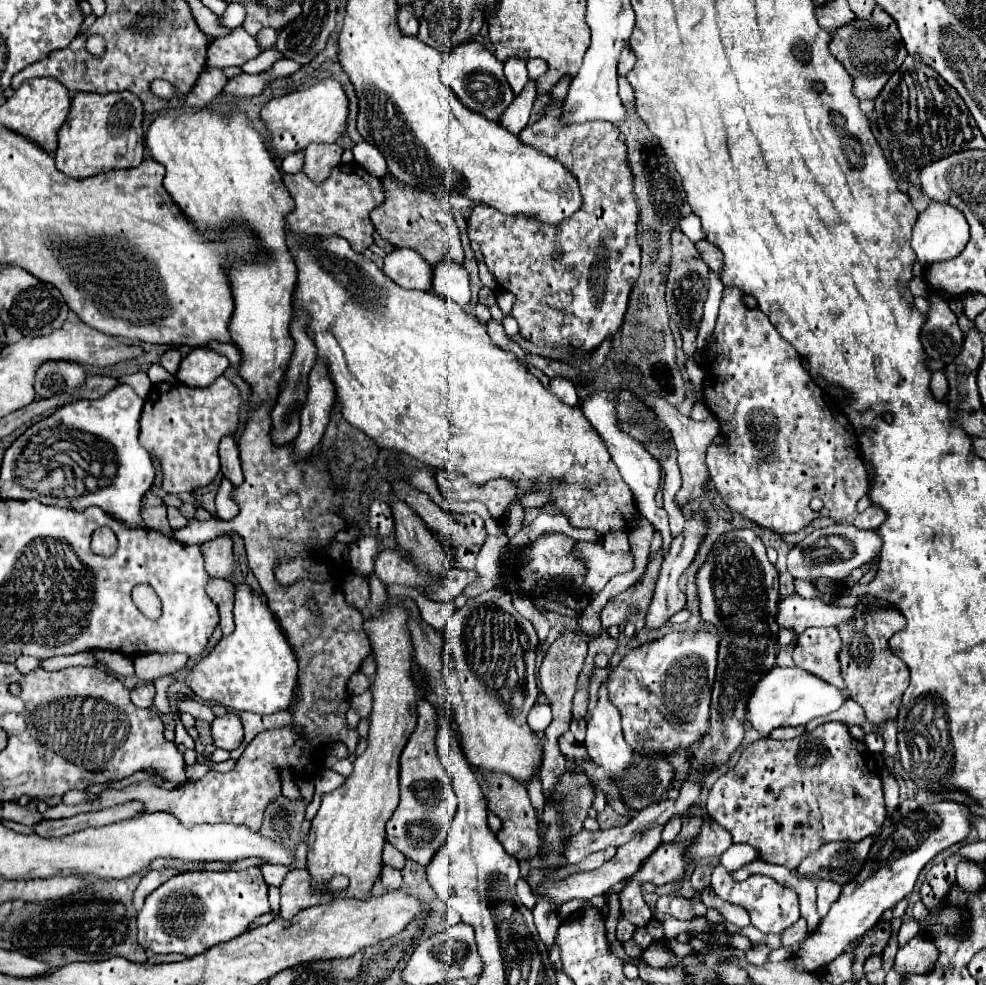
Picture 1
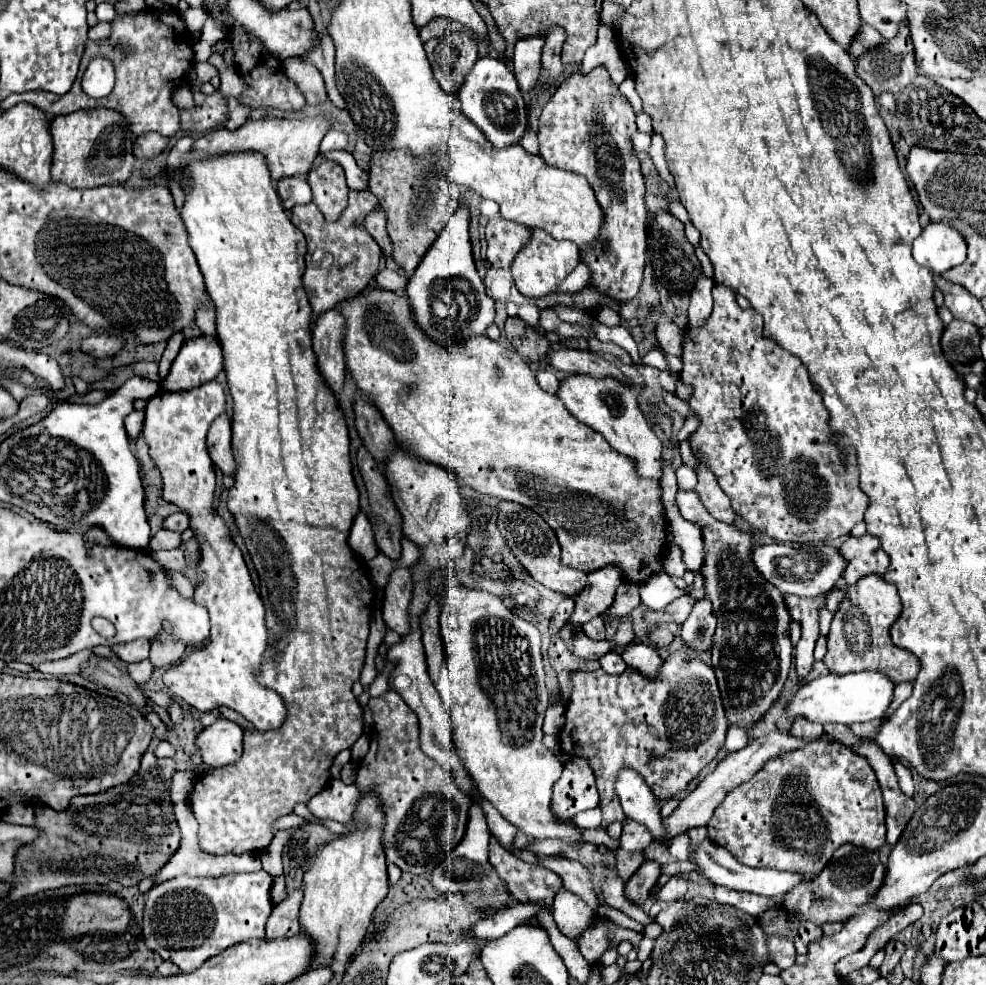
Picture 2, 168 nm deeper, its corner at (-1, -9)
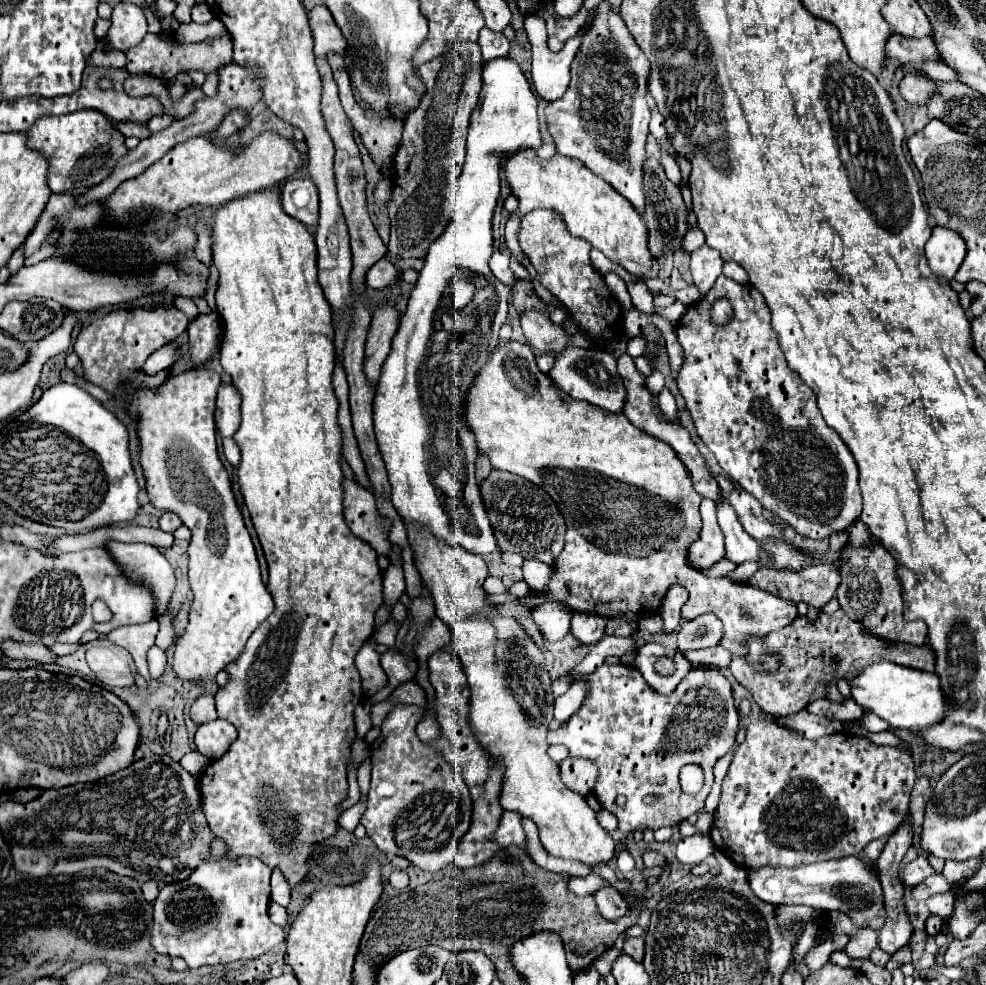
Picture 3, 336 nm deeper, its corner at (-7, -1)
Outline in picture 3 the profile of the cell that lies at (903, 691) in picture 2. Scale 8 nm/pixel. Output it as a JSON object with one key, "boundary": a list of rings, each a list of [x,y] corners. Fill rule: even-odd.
{"boundary":[[[842,609],[832,615],[820,613],[814,621],[808,617],[798,617],[788,627],[764,635],[762,647],[766,653],[780,657],[774,673],[770,669],[766,671],[762,665],[748,663],[746,659],[734,659],[730,663],[730,671],[736,681],[752,693],[760,709],[774,717],[786,717],[806,709],[812,701],[812,687],[836,685],[846,675],[860,673],[866,663],[876,663],[876,657],[896,657],[896,663],[920,671],[934,671],[936,667],[936,657],[928,643],[920,647],[912,647],[910,643],[888,643],[886,639],[864,631],[862,623],[850,619]],[[832,649],[840,649],[840,657],[834,657]]]}

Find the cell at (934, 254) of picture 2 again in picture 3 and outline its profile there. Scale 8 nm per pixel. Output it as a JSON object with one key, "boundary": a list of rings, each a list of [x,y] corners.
{"boundary":[[[934,227],[932,237],[928,239],[926,247],[926,259],[930,269],[946,279],[954,279],[964,255],[966,255],[966,243],[964,239],[948,229],[948,227]]]}

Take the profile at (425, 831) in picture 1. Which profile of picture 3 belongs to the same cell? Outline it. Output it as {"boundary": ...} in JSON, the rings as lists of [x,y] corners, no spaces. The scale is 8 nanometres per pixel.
{"boundary":[[[396,705],[382,723],[382,735],[376,745],[378,749],[372,751],[372,783],[368,791],[368,807],[360,819],[360,825],[366,827],[368,837],[378,845],[380,851],[388,855],[406,857],[412,865],[436,873],[446,865],[454,863],[458,843],[472,823],[472,799],[460,773],[452,765],[448,765],[442,755],[438,755],[432,747],[424,745],[418,739],[416,725],[422,719],[422,715],[422,707]]]}

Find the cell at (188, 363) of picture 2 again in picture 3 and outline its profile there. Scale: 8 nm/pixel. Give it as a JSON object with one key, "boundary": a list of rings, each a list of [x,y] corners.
{"boundary":[[[216,313],[210,315],[198,315],[188,325],[188,337],[190,337],[190,357],[192,363],[198,367],[206,363],[216,347],[220,345],[220,333],[222,333],[222,321]]]}

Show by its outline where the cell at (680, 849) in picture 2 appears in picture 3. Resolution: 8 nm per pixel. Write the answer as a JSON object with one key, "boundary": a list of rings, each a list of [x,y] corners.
{"boundary":[[[690,835],[688,839],[682,839],[678,843],[678,859],[688,865],[696,865],[706,861],[714,851],[714,845],[708,835]]]}

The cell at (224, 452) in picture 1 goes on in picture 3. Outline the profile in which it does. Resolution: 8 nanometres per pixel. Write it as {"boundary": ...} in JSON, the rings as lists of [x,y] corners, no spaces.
{"boundary":[[[222,383],[216,401],[216,427],[222,437],[230,437],[240,427],[240,393],[232,383]]]}

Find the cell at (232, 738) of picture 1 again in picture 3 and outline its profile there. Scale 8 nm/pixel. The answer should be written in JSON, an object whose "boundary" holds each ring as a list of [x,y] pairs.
{"boundary":[[[216,719],[198,727],[194,743],[202,755],[206,755],[208,759],[218,759],[228,751],[234,739],[236,727],[224,719]]]}

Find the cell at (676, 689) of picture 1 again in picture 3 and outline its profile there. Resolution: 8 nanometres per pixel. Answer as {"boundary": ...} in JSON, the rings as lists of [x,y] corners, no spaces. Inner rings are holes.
{"boundary":[[[602,665],[592,675],[584,677],[590,683],[590,695],[566,723],[562,723],[556,731],[548,733],[550,745],[566,745],[570,757],[582,757],[596,763],[600,775],[596,779],[594,795],[600,805],[618,817],[618,829],[622,833],[634,831],[640,825],[648,825],[650,829],[660,829],[666,825],[676,825],[682,819],[688,819],[698,809],[704,807],[704,801],[714,783],[714,763],[728,753],[728,749],[736,743],[738,731],[738,711],[732,697],[730,681],[714,667],[694,669],[690,671],[682,683],[670,695],[660,695],[654,689],[646,687],[644,677],[632,665]],[[686,763],[700,763],[704,769],[704,787],[696,795],[686,795],[680,789],[680,767]],[[652,795],[654,801],[650,805],[644,803],[644,797]]]}

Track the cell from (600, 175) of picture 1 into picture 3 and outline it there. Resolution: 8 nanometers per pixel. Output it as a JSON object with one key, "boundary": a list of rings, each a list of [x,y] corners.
{"boundary":[[[608,1],[596,7],[596,15],[584,31],[570,73],[572,81],[564,97],[546,107],[546,125],[558,153],[582,161],[624,195],[638,213],[644,213],[642,163],[646,159],[644,145],[650,123],[646,105],[648,59],[634,43],[620,13]]]}

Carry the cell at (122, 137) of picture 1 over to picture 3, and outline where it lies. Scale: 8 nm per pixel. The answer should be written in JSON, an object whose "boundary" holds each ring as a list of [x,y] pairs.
{"boundary":[[[82,109],[68,115],[46,115],[26,131],[26,137],[28,149],[34,149],[48,159],[48,187],[52,193],[68,193],[98,185],[110,175],[116,161],[128,153],[124,135],[94,109]]]}

